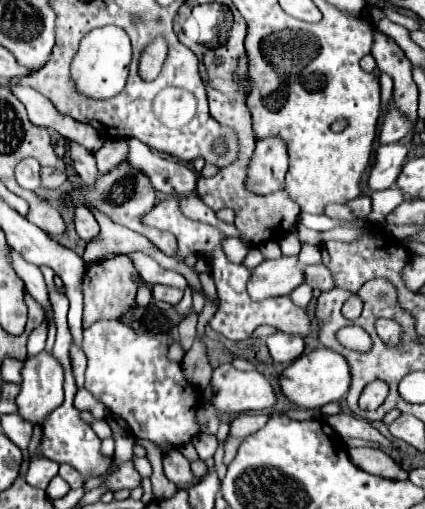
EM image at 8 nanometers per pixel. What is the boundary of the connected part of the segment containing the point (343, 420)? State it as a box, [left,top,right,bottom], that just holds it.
[324,414,392,448]

